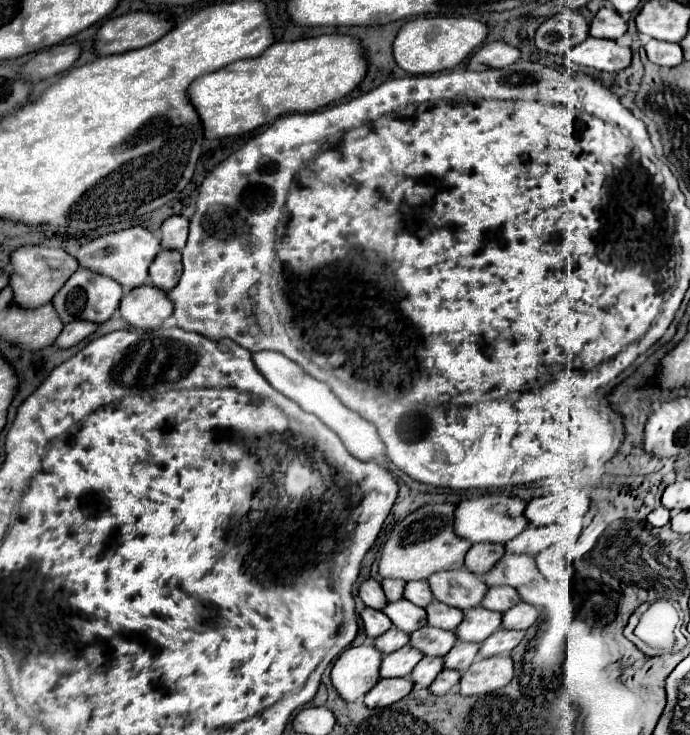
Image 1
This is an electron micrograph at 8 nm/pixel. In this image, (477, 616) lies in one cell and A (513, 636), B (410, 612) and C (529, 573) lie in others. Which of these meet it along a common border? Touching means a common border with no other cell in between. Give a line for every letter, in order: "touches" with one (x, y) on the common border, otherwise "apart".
A: touches (489, 635)
B: apart
C: apart

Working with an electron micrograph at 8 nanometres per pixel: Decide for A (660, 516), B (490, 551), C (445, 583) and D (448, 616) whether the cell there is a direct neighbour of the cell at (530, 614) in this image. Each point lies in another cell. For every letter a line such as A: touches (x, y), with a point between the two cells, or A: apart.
A: apart
B: apart
C: apart
D: apart

